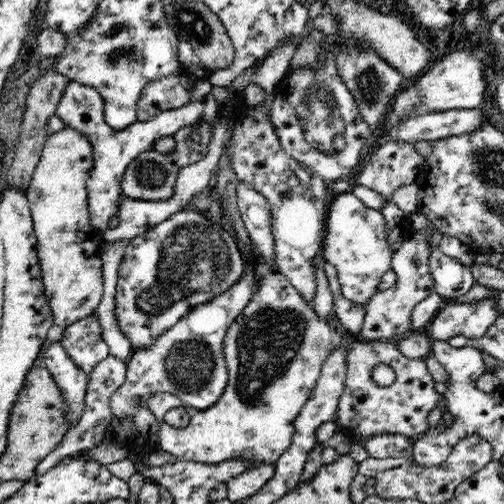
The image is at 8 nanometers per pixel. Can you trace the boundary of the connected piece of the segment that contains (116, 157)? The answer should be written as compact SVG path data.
M70 81L63 90L62 98L57 104L55 115L62 120L68 128L83 134L92 145L93 164L87 180L86 190L88 197L88 210L90 223L96 229L104 230L109 220L117 214L119 202L123 195L120 181L126 167L142 152L154 150L153 142L159 138L173 137L181 128L198 122L202 117L204 102L192 102L182 108L165 110L146 122L137 120L134 124L116 130L106 124L104 118L104 99L92 86Z

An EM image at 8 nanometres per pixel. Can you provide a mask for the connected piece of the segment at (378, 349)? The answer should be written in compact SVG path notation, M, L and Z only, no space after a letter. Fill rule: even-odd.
M354 339L346 352L346 380L344 392L338 401L335 421L338 428L352 429L361 440L374 435L401 434L410 440L418 440L430 429L428 416L433 408L441 408L442 429L454 423L444 398L436 392L435 381L430 375L424 359L410 359L404 356L395 343L387 341L362 341ZM378 364L390 366L395 373L395 382L388 387L380 387L372 381L372 370Z

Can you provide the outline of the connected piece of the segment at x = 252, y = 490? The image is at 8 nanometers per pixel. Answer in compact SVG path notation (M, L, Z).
M260 464L253 469L234 475L228 482L228 500L231 502L250 497L259 492L275 473L275 465Z

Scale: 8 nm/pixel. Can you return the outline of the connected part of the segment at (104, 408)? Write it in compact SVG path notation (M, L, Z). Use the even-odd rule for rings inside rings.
M108 356L104 361L101 361L91 372L89 376L89 384L85 396L85 412L74 428L71 428L64 434L60 444L52 451L40 464L36 466L34 474L42 474L49 471L55 464L58 464L64 457L70 457L76 452L82 450L90 450L94 446L99 445L102 440L107 440L105 434L108 426L113 419L112 408L109 407L110 395L122 384L126 382L127 364L119 360L116 356Z

